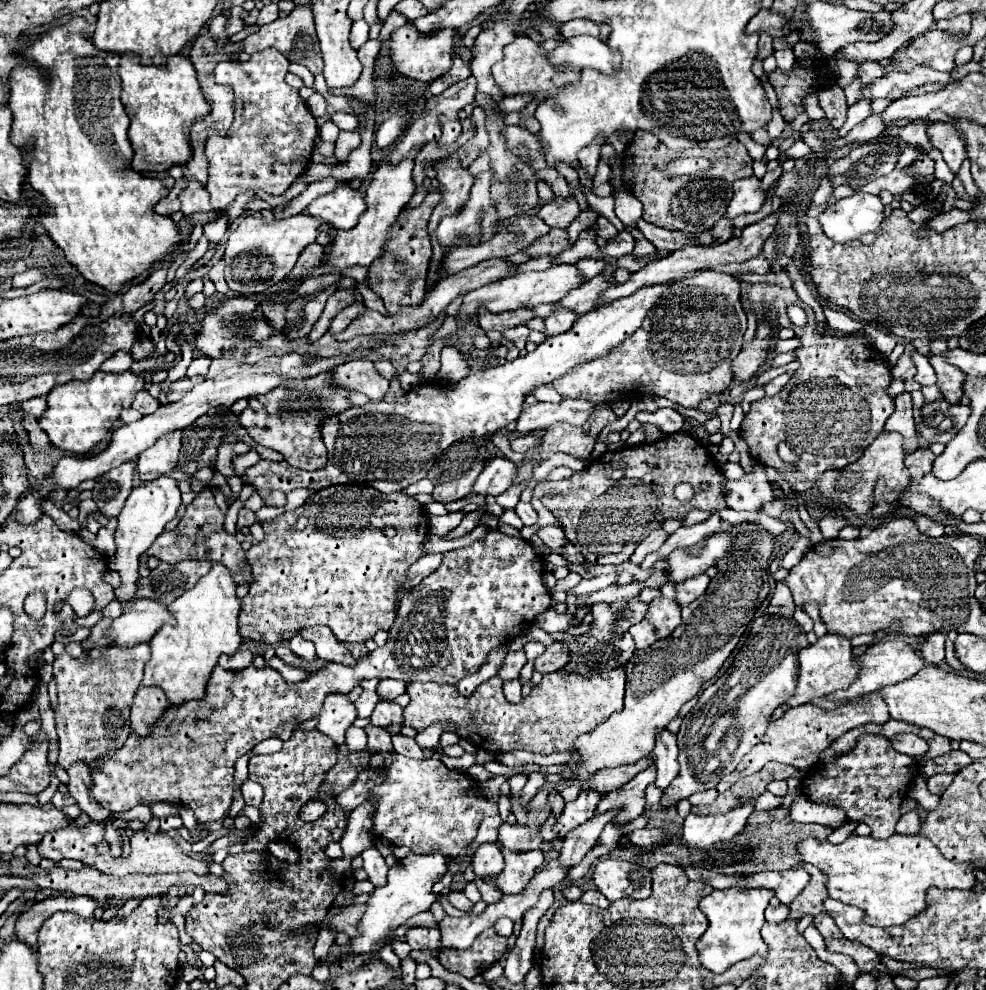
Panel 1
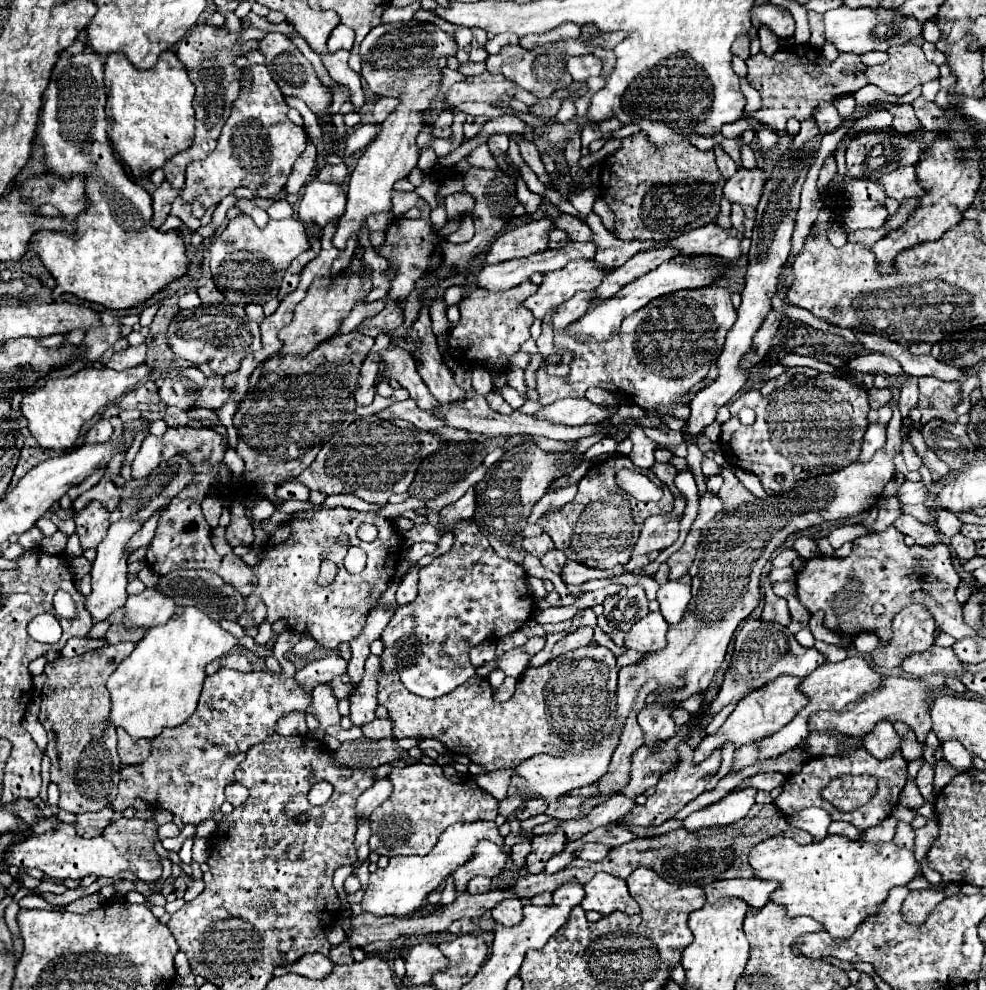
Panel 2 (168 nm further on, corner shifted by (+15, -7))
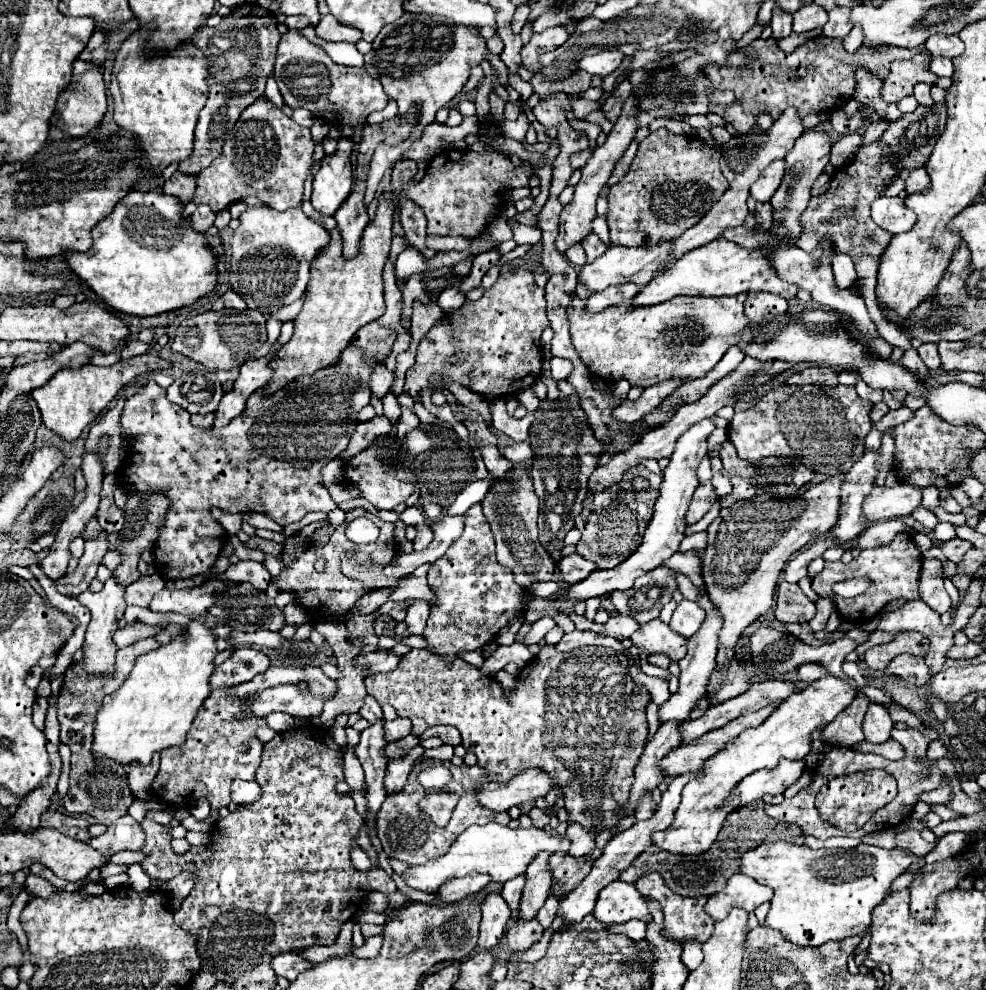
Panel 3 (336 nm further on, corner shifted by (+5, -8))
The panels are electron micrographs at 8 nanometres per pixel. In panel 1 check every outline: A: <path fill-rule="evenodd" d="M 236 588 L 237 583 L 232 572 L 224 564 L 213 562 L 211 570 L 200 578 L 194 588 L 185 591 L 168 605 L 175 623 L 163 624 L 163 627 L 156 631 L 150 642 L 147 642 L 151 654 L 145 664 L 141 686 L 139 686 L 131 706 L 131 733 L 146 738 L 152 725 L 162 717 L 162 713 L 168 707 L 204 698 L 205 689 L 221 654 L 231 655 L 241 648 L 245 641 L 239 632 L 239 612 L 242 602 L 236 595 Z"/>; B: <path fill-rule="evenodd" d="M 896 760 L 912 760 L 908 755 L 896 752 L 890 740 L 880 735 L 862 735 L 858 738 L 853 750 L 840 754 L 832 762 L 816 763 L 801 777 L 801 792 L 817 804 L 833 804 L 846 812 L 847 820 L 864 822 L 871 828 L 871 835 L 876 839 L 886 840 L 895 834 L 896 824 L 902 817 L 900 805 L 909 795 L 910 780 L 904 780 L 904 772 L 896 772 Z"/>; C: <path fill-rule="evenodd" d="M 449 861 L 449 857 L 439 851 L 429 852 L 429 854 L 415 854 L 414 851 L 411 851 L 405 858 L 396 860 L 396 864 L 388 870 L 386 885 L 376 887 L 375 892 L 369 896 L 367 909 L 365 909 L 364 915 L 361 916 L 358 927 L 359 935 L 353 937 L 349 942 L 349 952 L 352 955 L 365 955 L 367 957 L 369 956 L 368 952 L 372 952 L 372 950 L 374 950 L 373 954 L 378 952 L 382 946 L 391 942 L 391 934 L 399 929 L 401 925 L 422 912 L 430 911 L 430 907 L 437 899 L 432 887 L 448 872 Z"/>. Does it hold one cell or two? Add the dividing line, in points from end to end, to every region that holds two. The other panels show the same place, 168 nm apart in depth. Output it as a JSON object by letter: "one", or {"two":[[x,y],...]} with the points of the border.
{"A":{"two":[[141,686],[159,687],[170,705]]},"B":"one","C":"one"}

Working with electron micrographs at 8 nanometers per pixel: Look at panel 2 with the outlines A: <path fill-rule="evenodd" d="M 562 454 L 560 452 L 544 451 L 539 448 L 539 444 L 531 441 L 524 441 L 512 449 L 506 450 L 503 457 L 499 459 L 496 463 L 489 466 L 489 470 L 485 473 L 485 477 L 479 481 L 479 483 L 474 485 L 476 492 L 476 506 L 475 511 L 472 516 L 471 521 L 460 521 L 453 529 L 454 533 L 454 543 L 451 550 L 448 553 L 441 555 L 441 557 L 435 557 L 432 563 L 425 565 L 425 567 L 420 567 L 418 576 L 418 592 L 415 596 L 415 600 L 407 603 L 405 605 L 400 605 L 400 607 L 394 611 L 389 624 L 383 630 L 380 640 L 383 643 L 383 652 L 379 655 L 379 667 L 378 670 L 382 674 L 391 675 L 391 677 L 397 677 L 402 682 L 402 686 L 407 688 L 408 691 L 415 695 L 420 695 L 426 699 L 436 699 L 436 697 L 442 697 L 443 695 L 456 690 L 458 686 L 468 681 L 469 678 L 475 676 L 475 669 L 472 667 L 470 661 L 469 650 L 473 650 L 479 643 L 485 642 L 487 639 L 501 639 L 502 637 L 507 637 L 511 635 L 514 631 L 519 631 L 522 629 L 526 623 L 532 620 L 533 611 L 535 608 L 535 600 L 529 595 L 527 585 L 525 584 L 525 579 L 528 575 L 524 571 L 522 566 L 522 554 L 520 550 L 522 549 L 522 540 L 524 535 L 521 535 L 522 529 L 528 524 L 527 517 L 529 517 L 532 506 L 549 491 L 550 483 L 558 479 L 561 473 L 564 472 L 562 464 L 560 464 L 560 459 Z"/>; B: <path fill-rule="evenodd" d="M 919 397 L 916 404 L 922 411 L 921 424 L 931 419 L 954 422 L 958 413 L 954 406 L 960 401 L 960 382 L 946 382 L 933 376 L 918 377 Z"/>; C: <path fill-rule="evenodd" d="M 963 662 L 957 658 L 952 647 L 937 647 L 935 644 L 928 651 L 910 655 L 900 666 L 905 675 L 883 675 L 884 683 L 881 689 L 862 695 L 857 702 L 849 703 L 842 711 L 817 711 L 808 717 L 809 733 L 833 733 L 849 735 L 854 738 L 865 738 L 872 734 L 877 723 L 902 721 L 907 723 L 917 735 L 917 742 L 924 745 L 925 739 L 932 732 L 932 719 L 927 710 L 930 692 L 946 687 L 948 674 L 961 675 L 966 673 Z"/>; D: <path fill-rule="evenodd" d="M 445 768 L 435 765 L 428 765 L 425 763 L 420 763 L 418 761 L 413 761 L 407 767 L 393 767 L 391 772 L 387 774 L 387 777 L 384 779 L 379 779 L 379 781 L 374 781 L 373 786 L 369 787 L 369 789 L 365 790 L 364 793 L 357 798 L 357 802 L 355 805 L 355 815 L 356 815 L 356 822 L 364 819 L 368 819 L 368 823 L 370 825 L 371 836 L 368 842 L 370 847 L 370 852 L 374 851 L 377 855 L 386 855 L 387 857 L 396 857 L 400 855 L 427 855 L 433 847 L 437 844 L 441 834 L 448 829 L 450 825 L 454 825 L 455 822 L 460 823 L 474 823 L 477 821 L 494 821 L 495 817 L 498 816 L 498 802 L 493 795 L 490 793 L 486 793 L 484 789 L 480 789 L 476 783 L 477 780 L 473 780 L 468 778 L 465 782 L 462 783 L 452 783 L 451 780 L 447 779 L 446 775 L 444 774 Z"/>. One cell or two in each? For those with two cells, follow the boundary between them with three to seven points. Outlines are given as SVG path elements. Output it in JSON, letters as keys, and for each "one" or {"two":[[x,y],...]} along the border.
{"A":{"two":[[471,521],[478,526],[499,555],[521,564]]},"B":"one","C":{"two":[[905,675],[921,677],[933,672],[943,672],[946,675]]},"D":{"two":[[388,777],[391,783],[390,794],[370,813],[368,820]]}}

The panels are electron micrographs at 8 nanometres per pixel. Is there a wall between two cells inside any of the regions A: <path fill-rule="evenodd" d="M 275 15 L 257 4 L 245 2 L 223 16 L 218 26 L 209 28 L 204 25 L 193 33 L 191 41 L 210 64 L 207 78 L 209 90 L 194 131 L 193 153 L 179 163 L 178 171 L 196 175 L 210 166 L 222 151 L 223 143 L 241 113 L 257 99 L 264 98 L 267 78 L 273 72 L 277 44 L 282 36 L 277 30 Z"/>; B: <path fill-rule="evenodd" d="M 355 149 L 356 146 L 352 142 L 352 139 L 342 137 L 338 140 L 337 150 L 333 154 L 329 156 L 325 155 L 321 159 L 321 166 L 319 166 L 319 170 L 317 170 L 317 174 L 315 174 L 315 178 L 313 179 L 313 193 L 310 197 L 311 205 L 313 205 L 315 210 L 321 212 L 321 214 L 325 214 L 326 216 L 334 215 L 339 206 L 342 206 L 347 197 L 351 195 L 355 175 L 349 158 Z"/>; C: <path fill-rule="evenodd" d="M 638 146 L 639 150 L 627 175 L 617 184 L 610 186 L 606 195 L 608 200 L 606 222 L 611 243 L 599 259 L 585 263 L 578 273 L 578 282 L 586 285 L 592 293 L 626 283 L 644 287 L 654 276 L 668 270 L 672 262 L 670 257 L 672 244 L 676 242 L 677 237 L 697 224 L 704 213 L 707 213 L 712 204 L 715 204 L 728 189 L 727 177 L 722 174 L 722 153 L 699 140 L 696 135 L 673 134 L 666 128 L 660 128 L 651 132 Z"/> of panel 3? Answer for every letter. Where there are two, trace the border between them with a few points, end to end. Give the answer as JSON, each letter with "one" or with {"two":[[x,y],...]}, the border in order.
{"A":"one","B":"one","C":{"two":[[675,239],[673,237],[661,238],[650,245],[623,246],[620,244],[610,244]]}}

